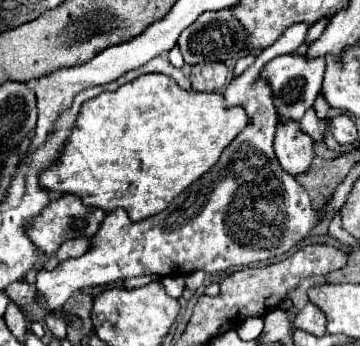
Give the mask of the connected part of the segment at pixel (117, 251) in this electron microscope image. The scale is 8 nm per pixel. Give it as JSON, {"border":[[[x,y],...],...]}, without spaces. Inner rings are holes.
{"border":[[[292,25],[290,29],[286,29],[284,35],[274,45],[266,47],[256,57],[256,61],[240,77],[232,79],[232,83],[226,87],[226,91],[224,91],[226,105],[242,107],[248,115],[248,127],[244,131],[240,131],[236,141],[232,141],[222,151],[218,163],[208,173],[204,173],[198,179],[198,183],[194,181],[188,187],[188,193],[186,191],[180,193],[168,205],[168,209],[164,209],[158,215],[152,215],[144,221],[138,221],[138,223],[130,221],[130,217],[124,209],[116,209],[116,211],[108,213],[100,231],[94,235],[96,245],[92,245],[92,249],[88,253],[84,253],[82,257],[76,257],[76,259],[66,259],[52,271],[38,271],[36,293],[38,293],[38,303],[44,309],[60,309],[64,305],[64,301],[74,291],[90,287],[90,285],[106,287],[106,285],[114,285],[122,279],[138,277],[138,275],[146,275],[146,273],[158,273],[162,277],[188,275],[192,271],[220,273],[230,267],[240,267],[240,265],[250,265],[250,263],[274,259],[274,257],[288,253],[298,241],[302,241],[308,235],[308,231],[322,219],[324,213],[316,213],[312,209],[306,189],[302,189],[302,185],[294,177],[288,177],[288,173],[284,173],[280,169],[280,163],[276,161],[276,155],[272,149],[272,139],[274,139],[278,121],[276,121],[276,111],[272,109],[272,91],[268,89],[266,81],[258,79],[260,69],[268,61],[272,61],[276,55],[296,51],[296,47],[304,43],[306,31],[308,31],[308,25]]]}

